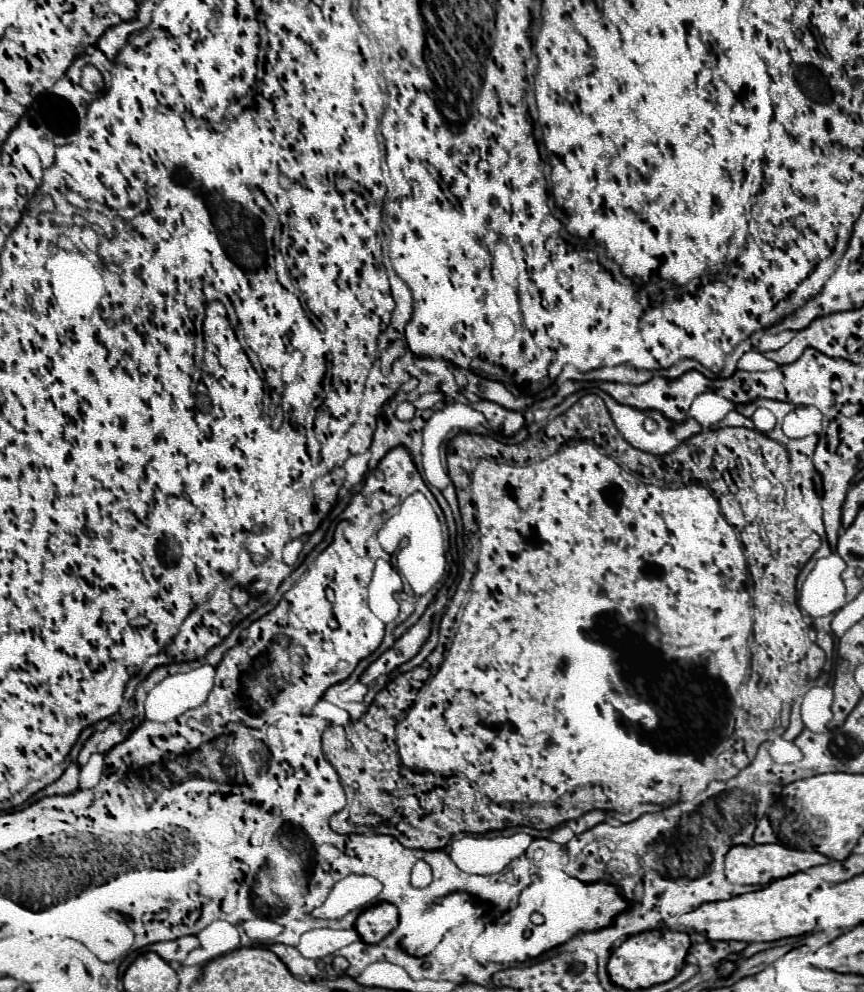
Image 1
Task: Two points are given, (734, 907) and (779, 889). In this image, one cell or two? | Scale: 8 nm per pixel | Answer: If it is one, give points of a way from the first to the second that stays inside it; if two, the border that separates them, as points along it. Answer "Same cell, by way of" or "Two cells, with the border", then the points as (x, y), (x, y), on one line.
Same cell, by way of (760, 904)

